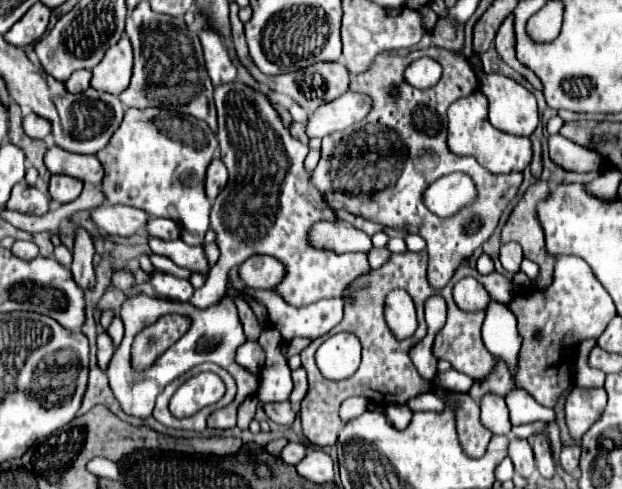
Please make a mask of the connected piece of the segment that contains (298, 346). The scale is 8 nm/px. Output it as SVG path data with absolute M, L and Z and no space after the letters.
M296 338L296 340L288 342L288 344L282 348L282 354L284 354L286 358L290 358L290 356L294 356L294 354L300 354L310 342L312 342L312 338Z

